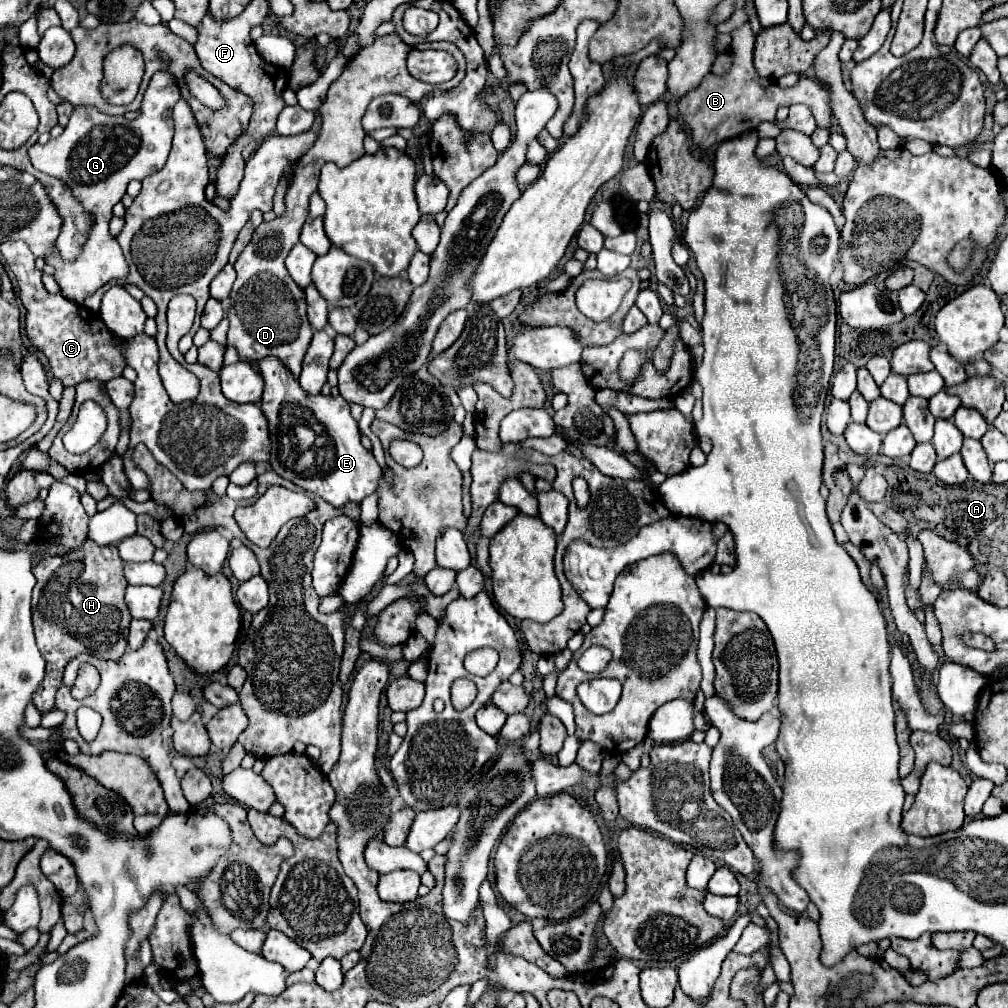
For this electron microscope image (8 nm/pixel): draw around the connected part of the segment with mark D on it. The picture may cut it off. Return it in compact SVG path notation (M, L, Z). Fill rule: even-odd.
M397 34L375 38L375 42L363 48L351 60L351 64L345 66L343 74L329 86L327 98L319 108L319 136L295 166L293 178L285 194L285 214L277 216L273 222L263 222L253 232L251 242L235 262L237 280L233 284L227 308L227 344L235 346L241 358L257 362L265 356L277 356L293 372L293 376L299 376L303 356L313 336L313 328L307 320L305 292L291 280L285 268L285 258L299 242L301 226L305 224L309 214L309 198L317 190L319 168L323 166L323 162L339 162L339 168L343 168L365 154L361 118L369 102L375 96L383 94L401 94L411 102L419 102L425 94L437 88L415 80L407 72L407 52L411 52L411 48L403 44Z

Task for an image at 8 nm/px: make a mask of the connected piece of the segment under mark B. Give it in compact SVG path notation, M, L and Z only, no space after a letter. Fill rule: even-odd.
M745 22L741 28L733 30L733 66L725 78L719 76L705 76L701 84L679 100L679 112L687 126L691 128L691 138L697 146L709 148L715 142L723 142L725 138L739 136L743 132L753 130L759 122L775 120L775 112L779 106L791 104L807 104L813 112L831 112L829 108L829 92L827 88L811 78L801 78L795 88L779 88L775 82L757 76L753 68L753 44L755 34L751 32L749 24Z

